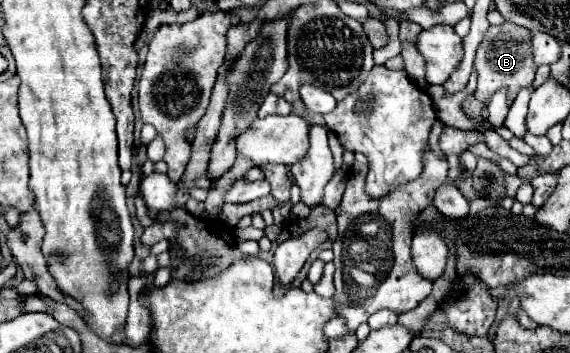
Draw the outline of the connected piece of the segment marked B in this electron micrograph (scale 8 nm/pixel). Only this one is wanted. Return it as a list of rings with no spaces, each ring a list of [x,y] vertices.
[[[504,22],[500,26],[488,28],[484,40],[478,46],[476,60],[474,60],[474,68],[478,70],[478,86],[476,86],[474,94],[476,94],[476,98],[480,98],[484,102],[484,106],[488,104],[490,96],[500,88],[508,90],[508,102],[512,104],[518,90],[534,80],[536,66],[532,62],[530,36],[532,36],[530,30],[520,28],[518,24],[512,24],[512,22]]]

